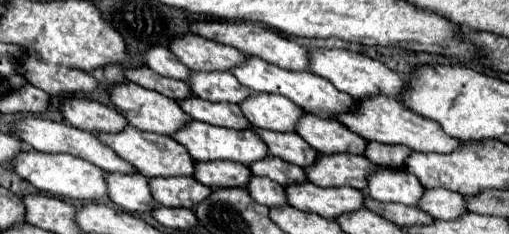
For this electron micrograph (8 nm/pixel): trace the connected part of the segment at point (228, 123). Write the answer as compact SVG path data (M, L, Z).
M198 97L182 99L176 103L186 115L190 115L196 121L204 121L204 123L228 127L228 129L248 129L250 125L248 119L240 113L240 107L232 103L212 103Z

